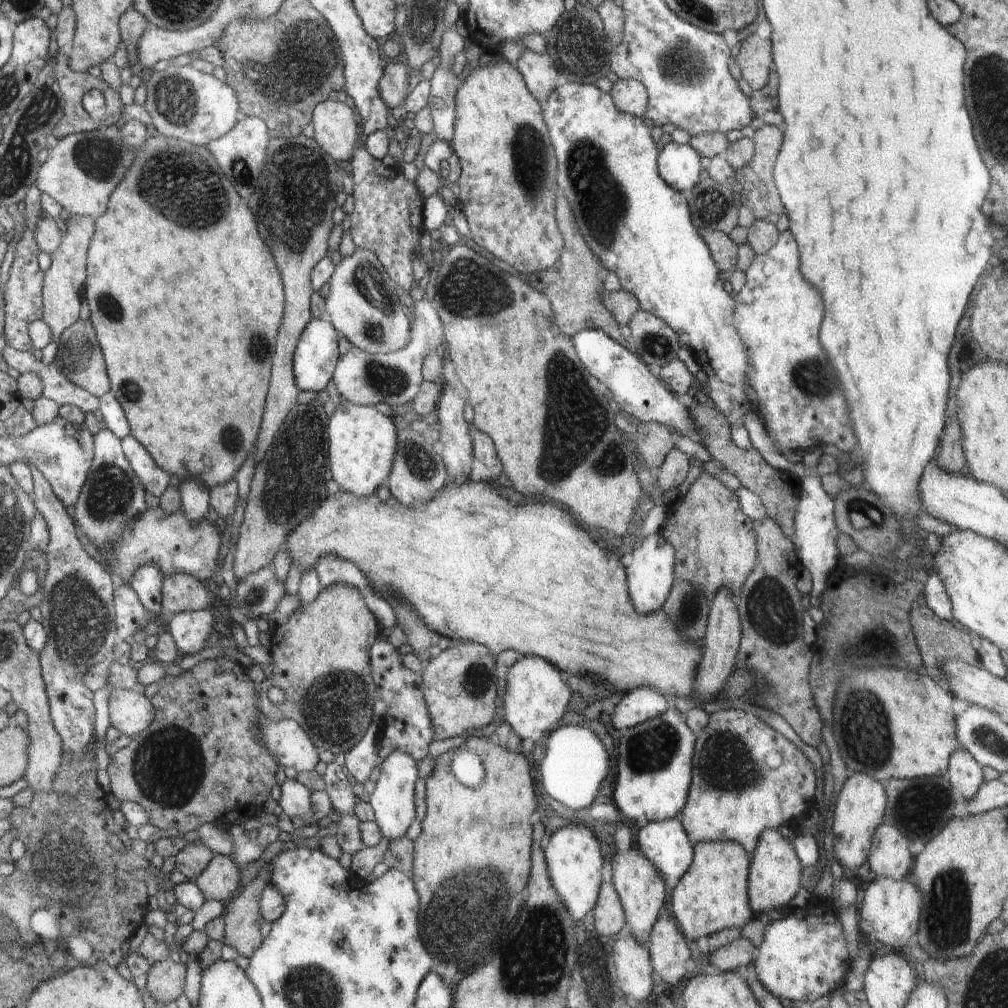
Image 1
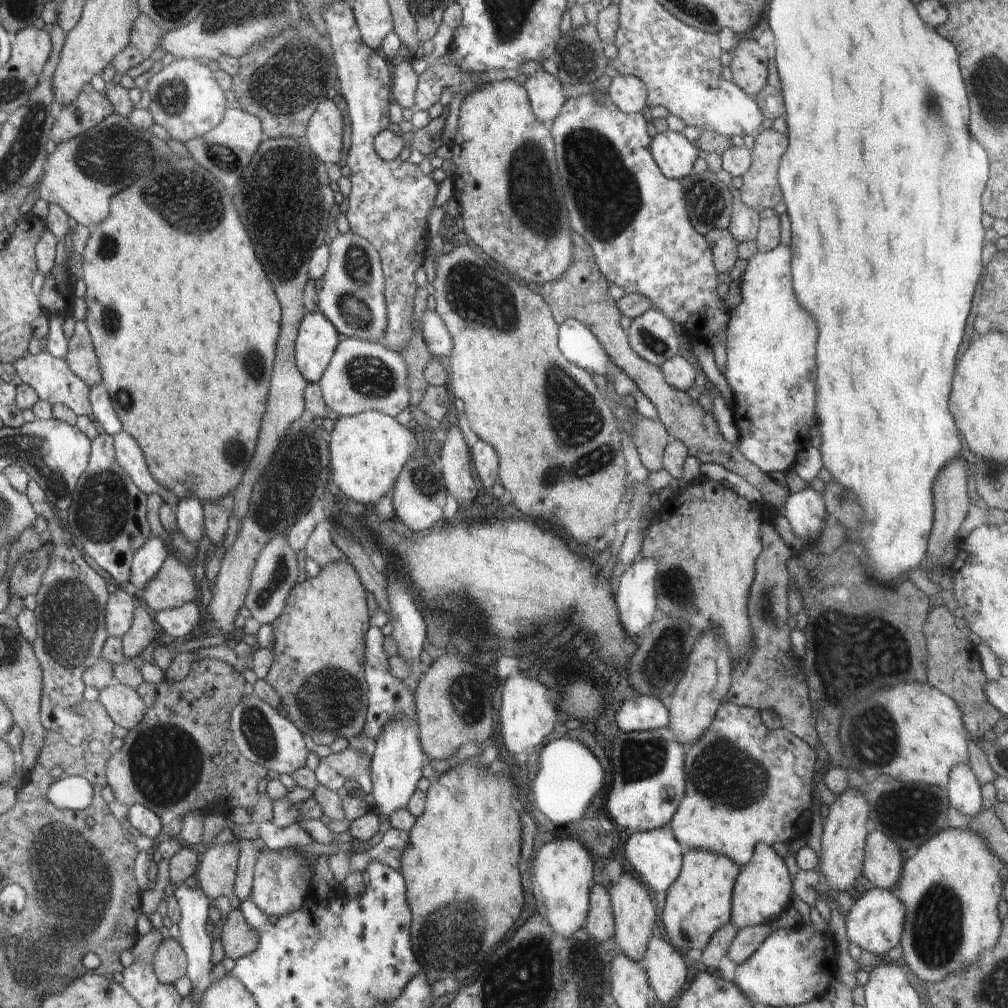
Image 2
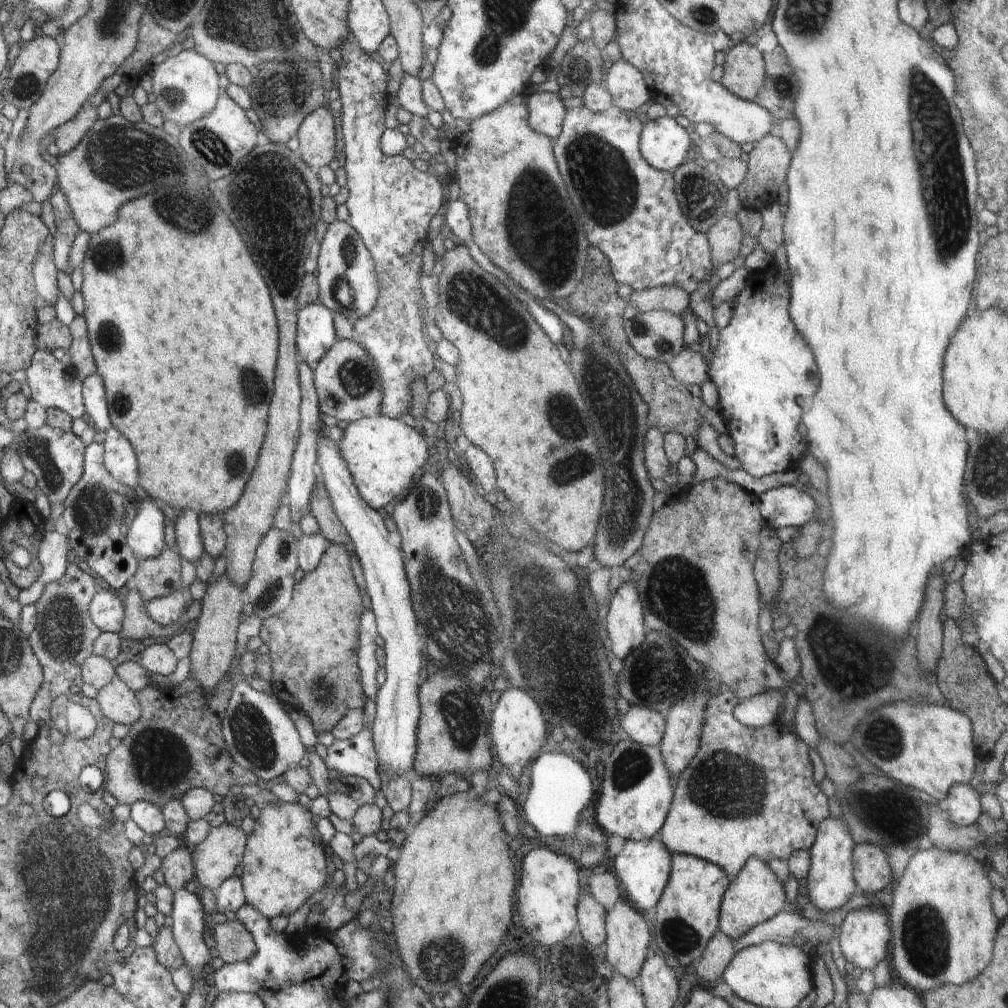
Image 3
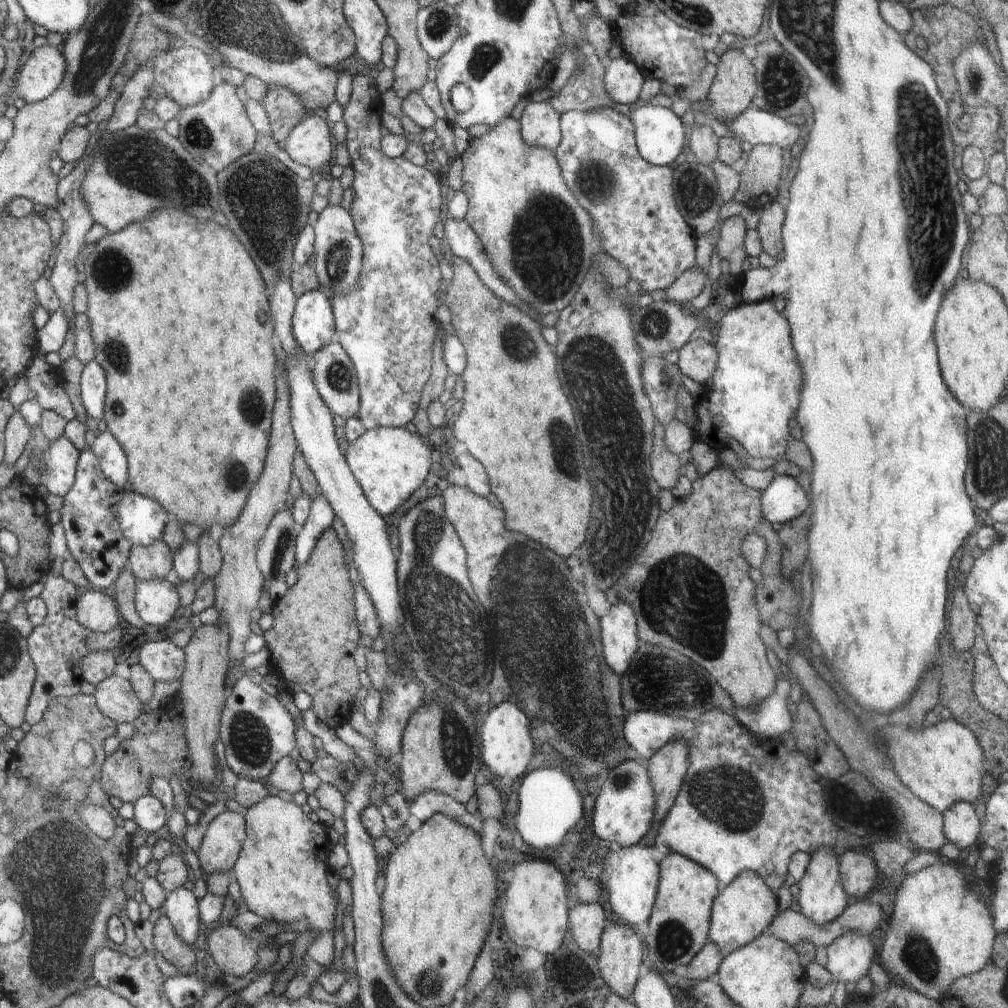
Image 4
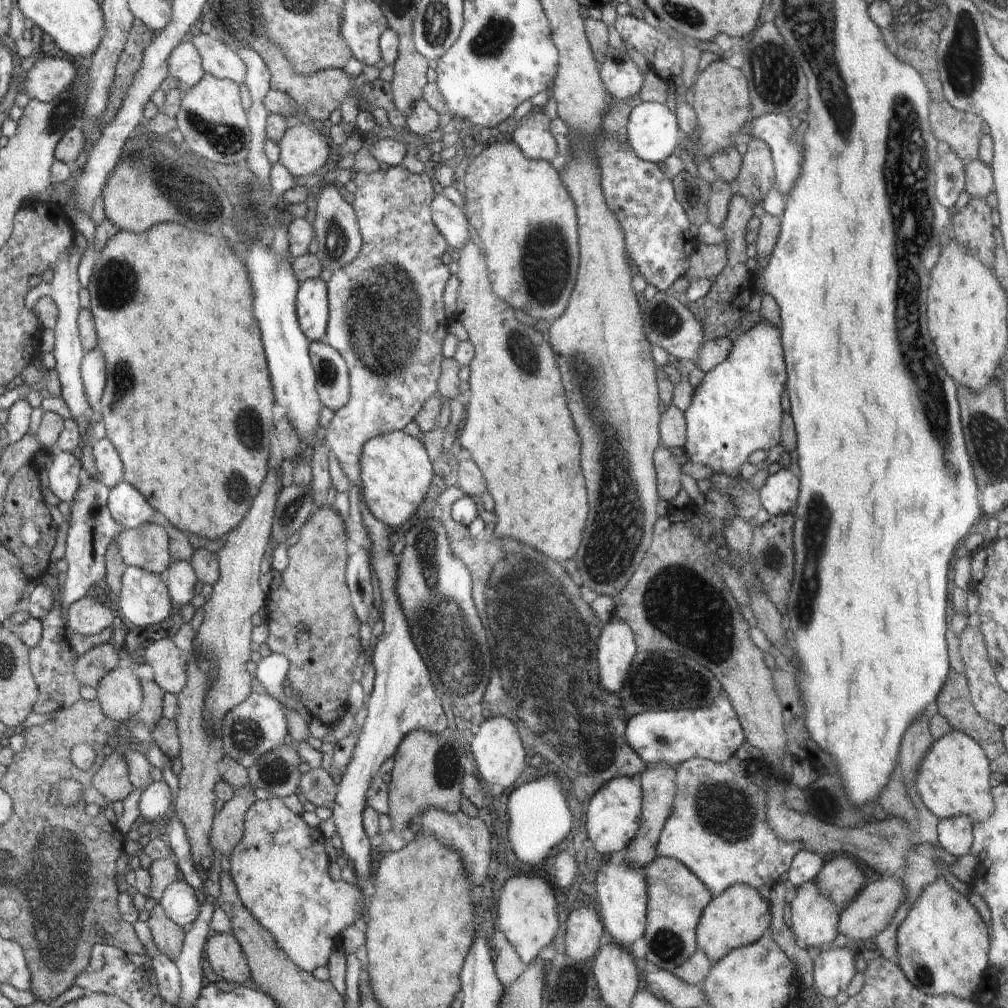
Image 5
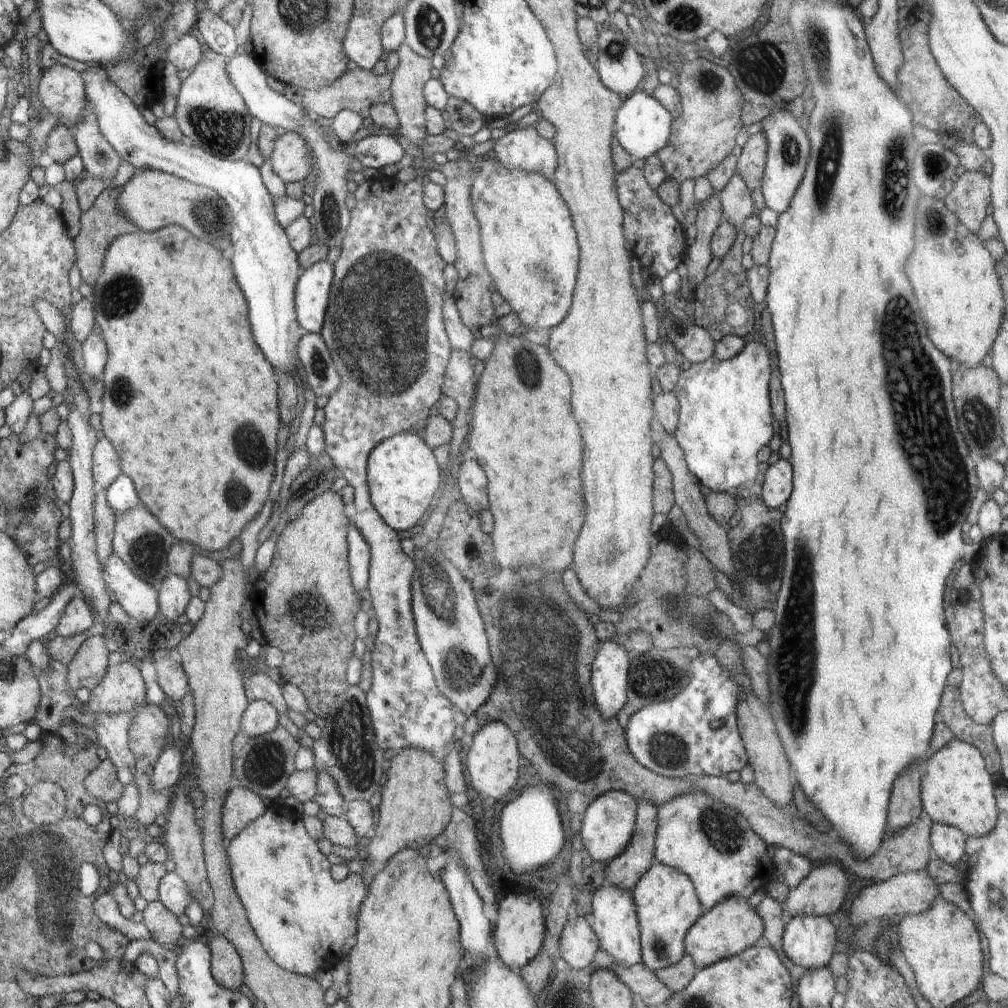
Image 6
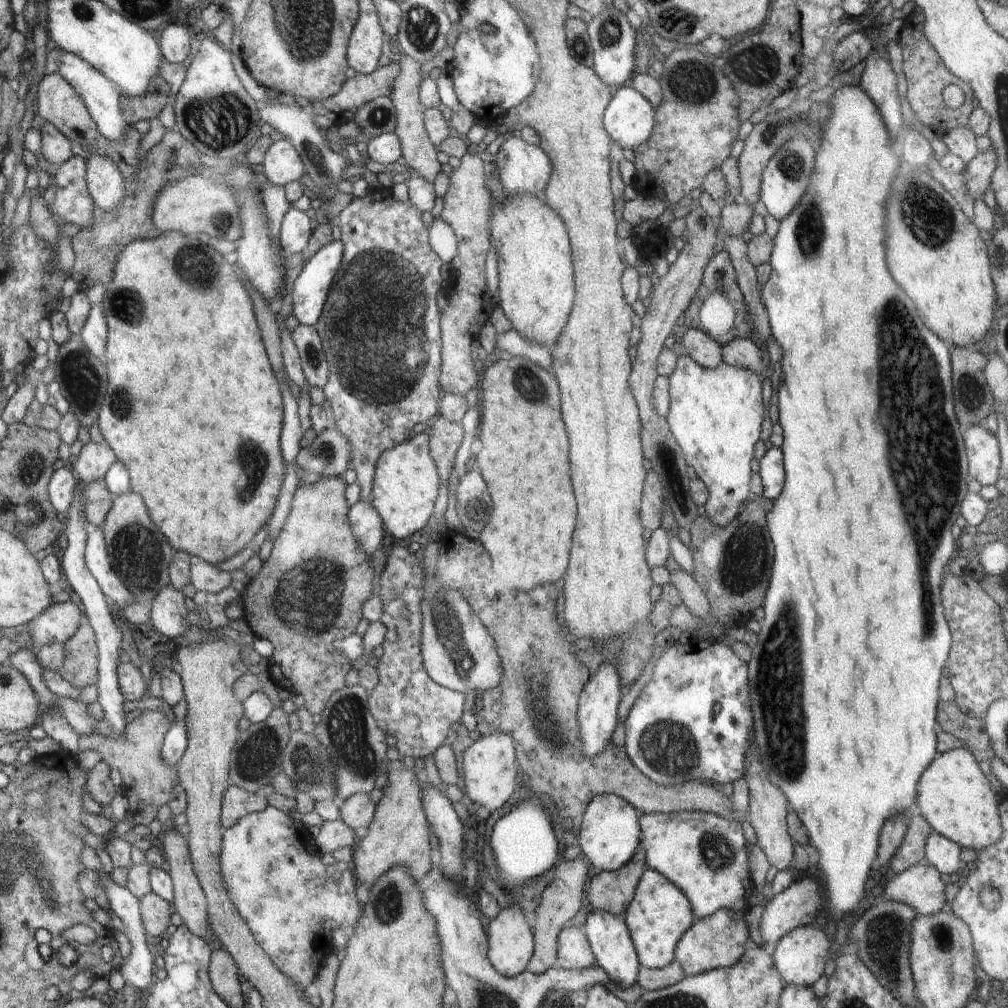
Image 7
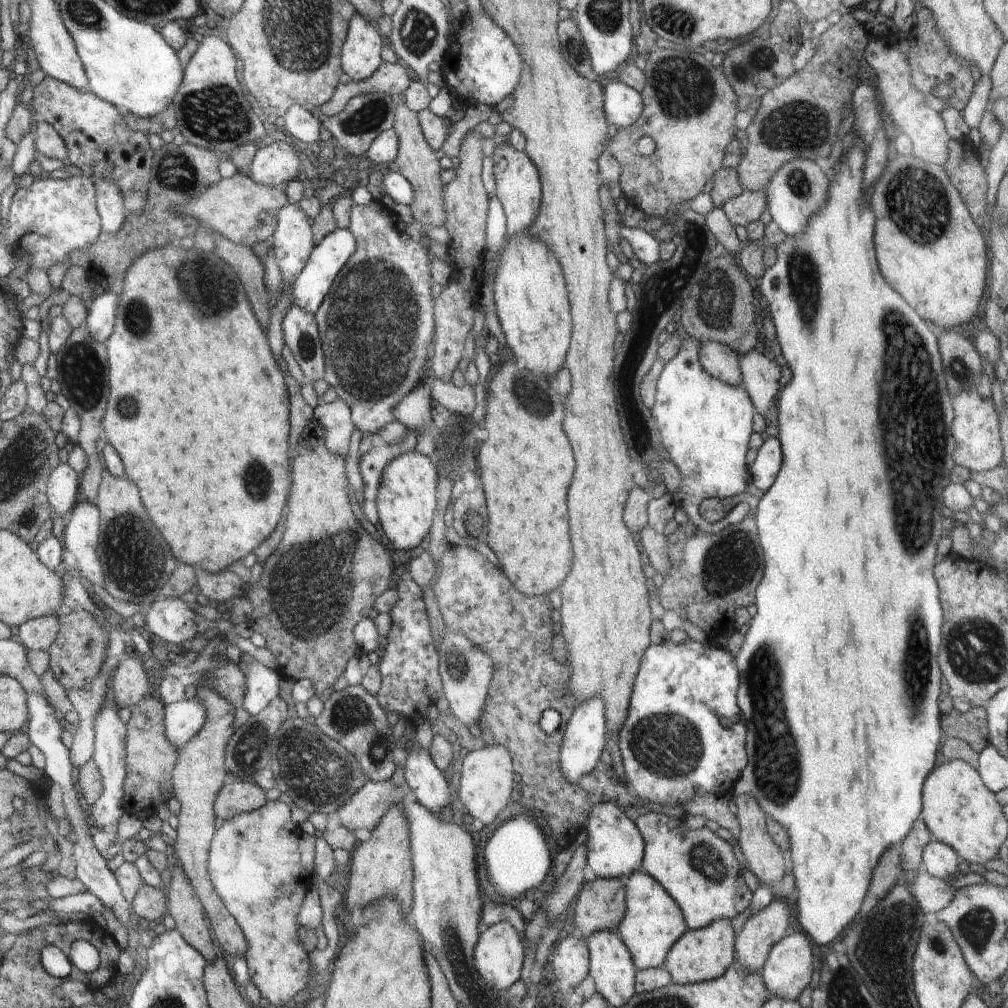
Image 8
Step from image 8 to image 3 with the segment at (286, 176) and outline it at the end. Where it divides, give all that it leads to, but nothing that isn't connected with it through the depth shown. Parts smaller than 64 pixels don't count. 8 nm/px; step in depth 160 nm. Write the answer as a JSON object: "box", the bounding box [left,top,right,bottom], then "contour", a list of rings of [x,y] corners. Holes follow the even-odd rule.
{"box":[298,106,336,168],"contour":[[[328,106],[311,112],[298,132],[301,157],[312,168],[330,165],[336,156],[336,140],[334,140],[334,118]]]}

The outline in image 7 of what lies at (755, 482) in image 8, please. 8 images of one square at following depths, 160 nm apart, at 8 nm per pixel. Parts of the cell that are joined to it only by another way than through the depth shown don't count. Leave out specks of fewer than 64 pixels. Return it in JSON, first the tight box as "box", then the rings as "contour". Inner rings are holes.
{"box":[759,445,785,501],"contour":[[[769,445],[766,454],[759,462],[759,473],[763,482],[763,495],[771,501],[775,501],[785,483],[782,449]]]}

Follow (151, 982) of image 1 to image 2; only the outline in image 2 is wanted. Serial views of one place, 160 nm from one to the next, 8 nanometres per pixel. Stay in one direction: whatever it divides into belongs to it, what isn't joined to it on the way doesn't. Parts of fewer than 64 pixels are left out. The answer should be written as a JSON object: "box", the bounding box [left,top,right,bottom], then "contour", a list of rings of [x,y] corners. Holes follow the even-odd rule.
{"box":[154,938,187,984],"contour":[[[166,938],[154,956],[154,975],[162,984],[172,984],[186,975],[187,958],[182,946],[174,938]]]}

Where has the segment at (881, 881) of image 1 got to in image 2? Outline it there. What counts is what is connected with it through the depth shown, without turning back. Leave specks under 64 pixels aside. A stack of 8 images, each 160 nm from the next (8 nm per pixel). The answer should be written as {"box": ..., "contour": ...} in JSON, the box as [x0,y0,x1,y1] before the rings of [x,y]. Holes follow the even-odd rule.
{"box":[846,888,906,959],"contour":[[[872,888],[863,896],[855,900],[854,905],[846,914],[846,936],[850,943],[882,959],[884,954],[890,952],[900,944],[902,930],[904,930],[904,918],[906,918],[906,906],[899,899],[897,892]]]}

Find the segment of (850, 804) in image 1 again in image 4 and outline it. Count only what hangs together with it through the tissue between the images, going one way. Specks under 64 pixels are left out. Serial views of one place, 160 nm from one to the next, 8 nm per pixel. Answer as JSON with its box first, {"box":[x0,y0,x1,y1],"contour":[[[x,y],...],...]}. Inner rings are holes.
{"box":[798,847,852,924],"contour":[[[820,847],[810,856],[810,860],[804,876],[798,881],[799,896],[798,906],[800,912],[813,920],[816,924],[826,924],[834,918],[838,918],[852,901],[840,882],[839,857],[830,847]]]}

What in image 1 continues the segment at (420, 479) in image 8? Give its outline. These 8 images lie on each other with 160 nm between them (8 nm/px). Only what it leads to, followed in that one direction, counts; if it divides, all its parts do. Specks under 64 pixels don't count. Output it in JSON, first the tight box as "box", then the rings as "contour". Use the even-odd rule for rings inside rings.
{"box":[328,401,396,497],"contour":[[[341,401],[330,418],[328,448],[330,448],[330,472],[341,489],[358,497],[371,496],[376,488],[391,475],[395,466],[396,426],[382,416],[374,405],[356,406]]]}

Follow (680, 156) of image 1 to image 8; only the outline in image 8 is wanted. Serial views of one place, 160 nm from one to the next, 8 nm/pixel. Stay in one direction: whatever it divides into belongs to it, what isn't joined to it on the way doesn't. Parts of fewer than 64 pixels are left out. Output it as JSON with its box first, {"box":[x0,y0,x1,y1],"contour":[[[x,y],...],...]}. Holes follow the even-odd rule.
{"box":[603,81,643,129],"contour":[[[612,81],[603,88],[603,109],[609,123],[618,129],[631,127],[643,109],[640,93],[622,81]]]}

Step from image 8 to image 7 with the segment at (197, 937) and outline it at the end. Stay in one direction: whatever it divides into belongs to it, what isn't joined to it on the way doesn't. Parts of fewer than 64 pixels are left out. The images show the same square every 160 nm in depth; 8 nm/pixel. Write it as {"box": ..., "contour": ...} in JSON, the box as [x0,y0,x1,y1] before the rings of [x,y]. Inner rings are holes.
{"box":[163,828,209,939],"contour":[[[177,828],[166,833],[163,841],[163,854],[170,864],[169,875],[173,882],[172,911],[180,914],[183,923],[190,929],[191,933],[204,939],[204,936],[208,934],[209,910],[206,910],[205,892],[202,892],[202,884],[193,868],[191,853],[189,852],[189,840],[185,835],[178,833]]]}

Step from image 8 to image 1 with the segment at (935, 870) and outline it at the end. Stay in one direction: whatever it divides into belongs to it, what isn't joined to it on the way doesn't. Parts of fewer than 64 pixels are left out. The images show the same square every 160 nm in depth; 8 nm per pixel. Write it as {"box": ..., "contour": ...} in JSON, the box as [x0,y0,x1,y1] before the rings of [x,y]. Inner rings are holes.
{"box":[946,749,984,801],"contour":[[[964,749],[949,757],[946,778],[950,782],[951,794],[966,801],[972,800],[984,781],[983,768]]]}

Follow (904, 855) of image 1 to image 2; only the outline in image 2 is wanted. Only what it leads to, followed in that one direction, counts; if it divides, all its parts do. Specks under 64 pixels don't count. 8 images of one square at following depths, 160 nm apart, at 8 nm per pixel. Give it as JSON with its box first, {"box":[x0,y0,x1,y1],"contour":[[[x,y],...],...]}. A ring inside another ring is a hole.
{"box":[862,829,903,889],"contour":[[[869,829],[862,866],[862,876],[874,888],[891,889],[903,872],[901,850],[884,832]]]}

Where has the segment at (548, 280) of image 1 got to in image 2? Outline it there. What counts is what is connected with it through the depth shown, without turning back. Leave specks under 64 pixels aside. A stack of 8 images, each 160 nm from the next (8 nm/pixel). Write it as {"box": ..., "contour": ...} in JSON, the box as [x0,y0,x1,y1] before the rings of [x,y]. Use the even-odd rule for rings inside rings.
{"box":[539,232,789,510],"contour":[[[572,232],[572,262],[568,266],[568,272],[548,284],[539,286],[540,297],[550,306],[552,318],[557,324],[564,322],[566,318],[578,320],[584,328],[588,328],[596,340],[604,346],[608,356],[614,360],[616,366],[638,386],[638,389],[650,400],[658,412],[659,422],[666,428],[671,440],[681,441],[693,456],[700,463],[720,464],[722,468],[730,470],[733,474],[746,480],[762,494],[765,508],[776,508],[782,510],[786,498],[789,496],[789,488],[780,488],[774,480],[771,480],[768,473],[762,472],[758,466],[748,462],[738,445],[729,444],[720,433],[718,422],[713,414],[705,412],[696,399],[690,398],[686,391],[680,391],[666,382],[661,368],[643,360],[630,347],[627,332],[624,332],[620,325],[622,316],[616,306],[616,301],[608,292],[609,281],[598,269],[592,248],[586,240],[576,232]]]}

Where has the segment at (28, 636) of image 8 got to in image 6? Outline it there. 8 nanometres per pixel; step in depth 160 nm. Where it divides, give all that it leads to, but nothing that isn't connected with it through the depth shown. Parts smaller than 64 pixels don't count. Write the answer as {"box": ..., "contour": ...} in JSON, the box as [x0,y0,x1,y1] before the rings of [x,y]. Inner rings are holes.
{"box":[55,595,96,637],"contour":[[[77,595],[67,604],[55,634],[71,637],[92,629],[96,624],[90,604],[83,596]]]}

